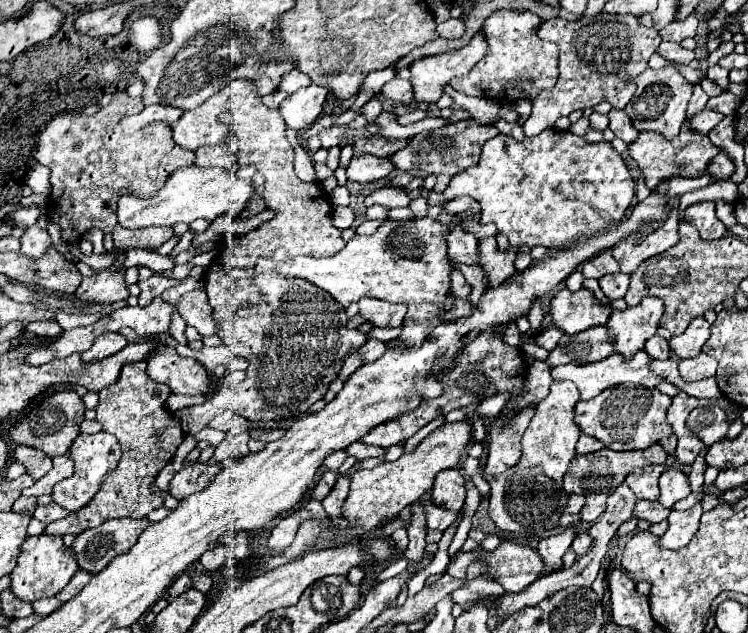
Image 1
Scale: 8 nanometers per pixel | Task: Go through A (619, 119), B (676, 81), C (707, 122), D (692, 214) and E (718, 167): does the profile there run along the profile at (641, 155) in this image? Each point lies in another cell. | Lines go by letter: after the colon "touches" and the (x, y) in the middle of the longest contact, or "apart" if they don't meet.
A: touches (634, 140)
B: touches (663, 134)
C: touches (694, 131)
D: apart
E: touches (712, 158)

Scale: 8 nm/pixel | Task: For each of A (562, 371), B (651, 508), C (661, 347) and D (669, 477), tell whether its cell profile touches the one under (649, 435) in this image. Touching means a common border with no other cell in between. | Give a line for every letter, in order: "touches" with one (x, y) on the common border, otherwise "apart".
A: touches (616, 385)
B: apart
C: apart
D: apart

